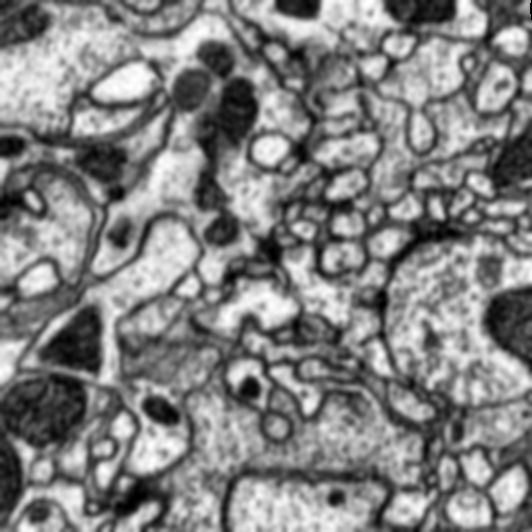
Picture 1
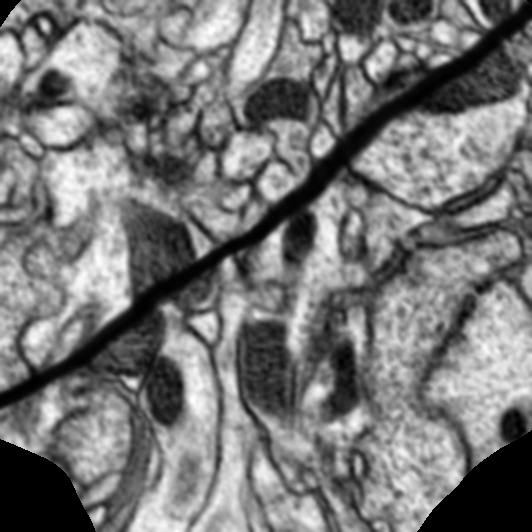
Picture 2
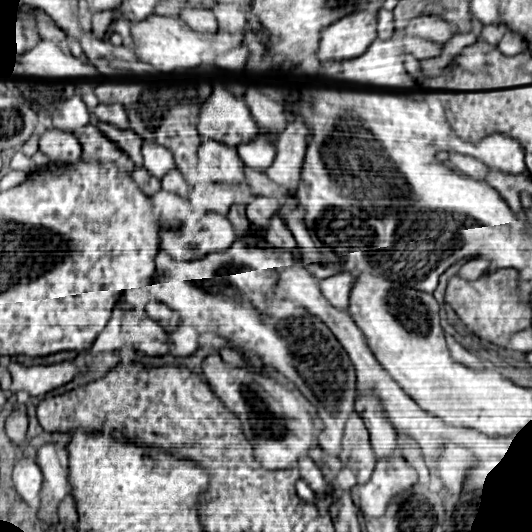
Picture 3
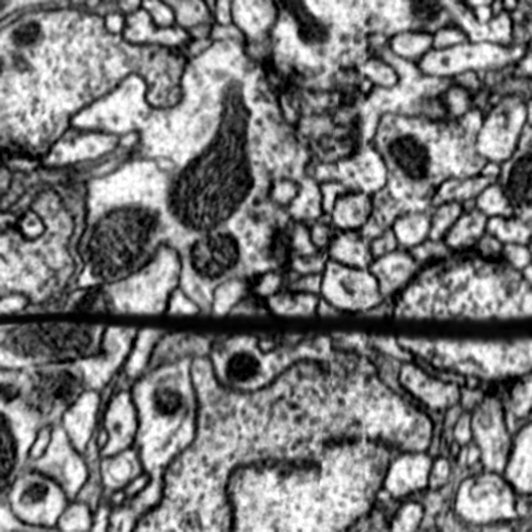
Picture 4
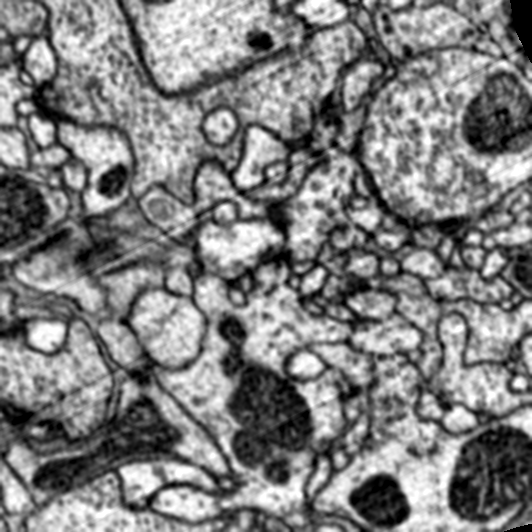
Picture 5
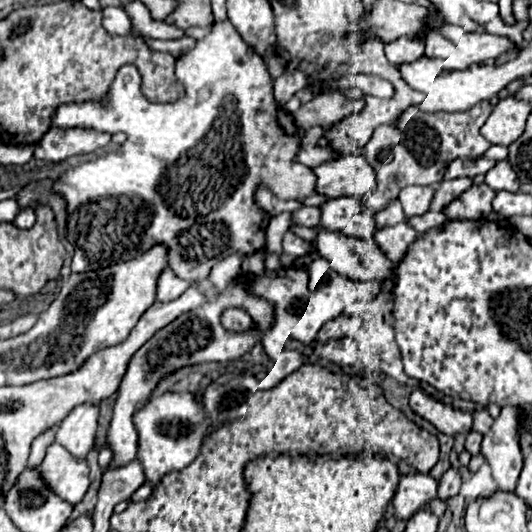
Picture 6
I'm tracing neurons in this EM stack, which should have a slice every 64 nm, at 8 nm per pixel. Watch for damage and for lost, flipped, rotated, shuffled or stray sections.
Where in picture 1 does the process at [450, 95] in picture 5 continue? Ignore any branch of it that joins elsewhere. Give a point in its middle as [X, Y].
[472, 342]

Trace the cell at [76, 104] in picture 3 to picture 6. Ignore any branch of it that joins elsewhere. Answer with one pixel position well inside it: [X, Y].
[501, 179]

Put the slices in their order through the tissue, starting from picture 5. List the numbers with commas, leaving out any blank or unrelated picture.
5, 1, 4, 6, 2, 3

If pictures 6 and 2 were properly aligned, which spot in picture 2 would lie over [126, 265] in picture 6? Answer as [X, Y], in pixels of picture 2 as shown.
[161, 344]

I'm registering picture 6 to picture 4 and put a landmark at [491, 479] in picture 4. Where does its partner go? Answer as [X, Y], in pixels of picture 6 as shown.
[497, 496]

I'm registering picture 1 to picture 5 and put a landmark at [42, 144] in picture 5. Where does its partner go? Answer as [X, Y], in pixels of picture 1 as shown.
[98, 462]

